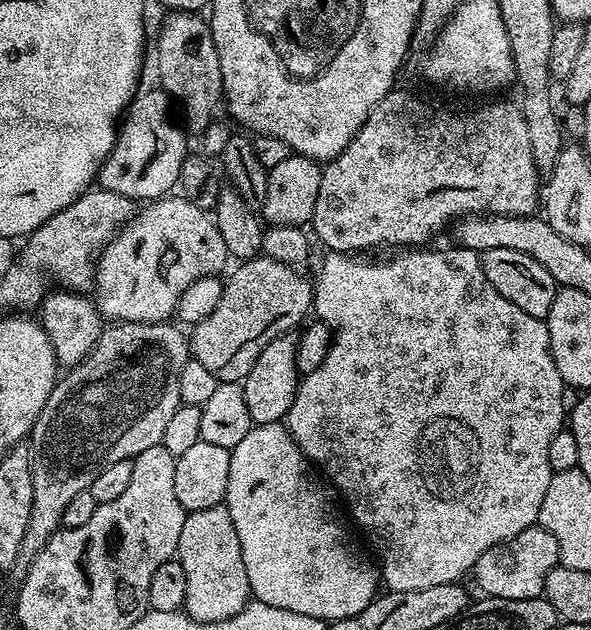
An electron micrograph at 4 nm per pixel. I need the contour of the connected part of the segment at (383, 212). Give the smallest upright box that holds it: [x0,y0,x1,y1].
[310,91,541,255]

